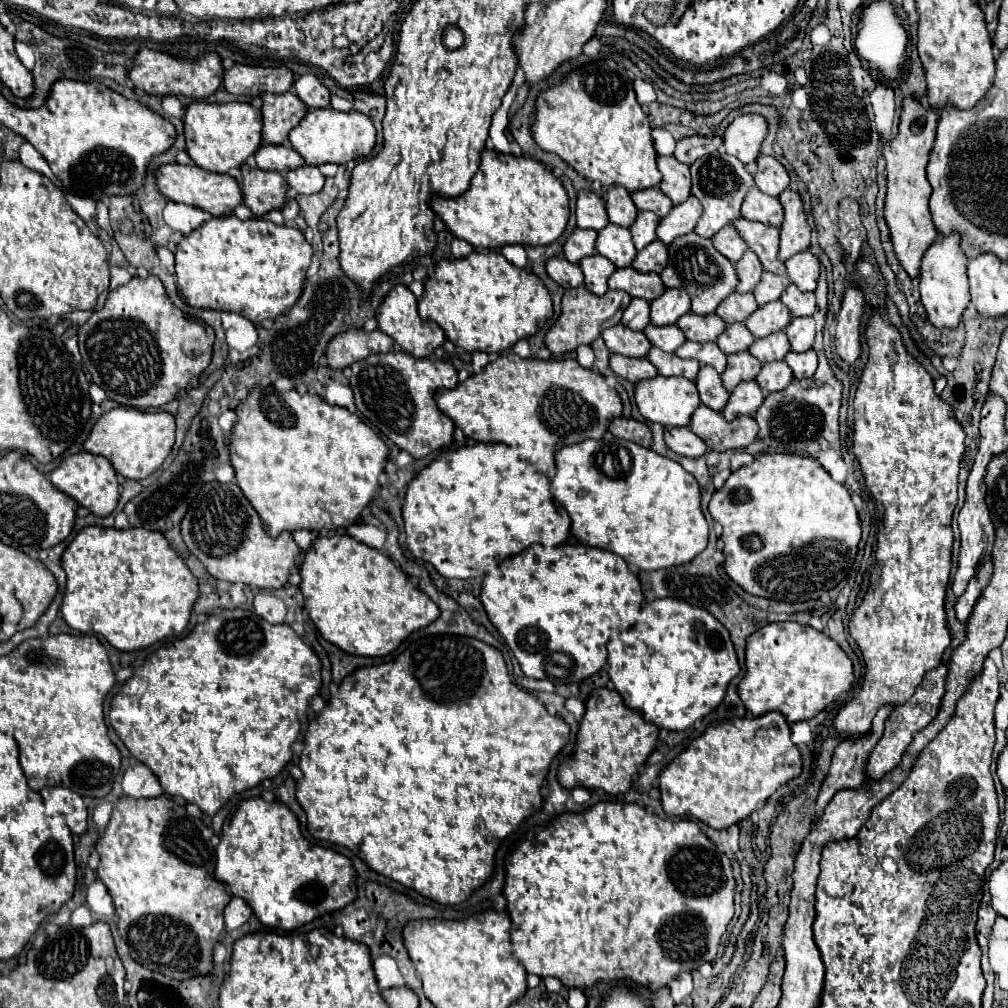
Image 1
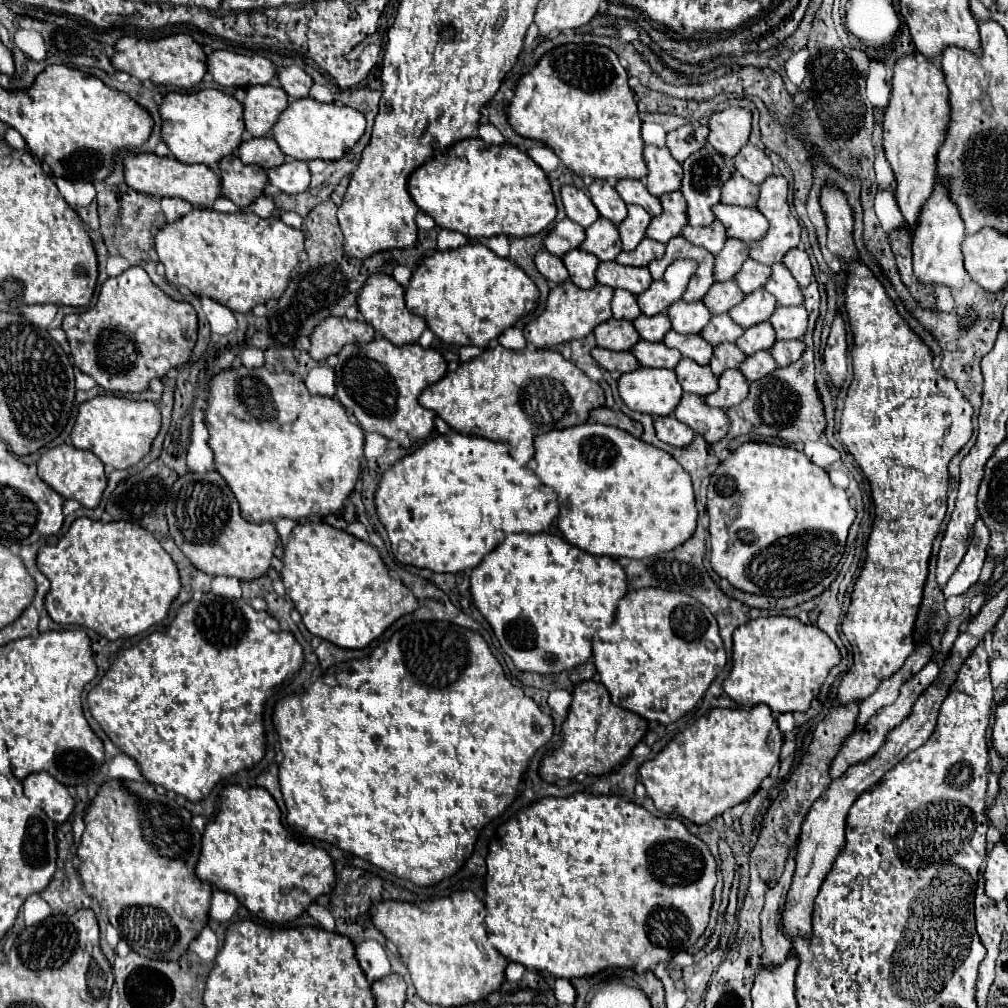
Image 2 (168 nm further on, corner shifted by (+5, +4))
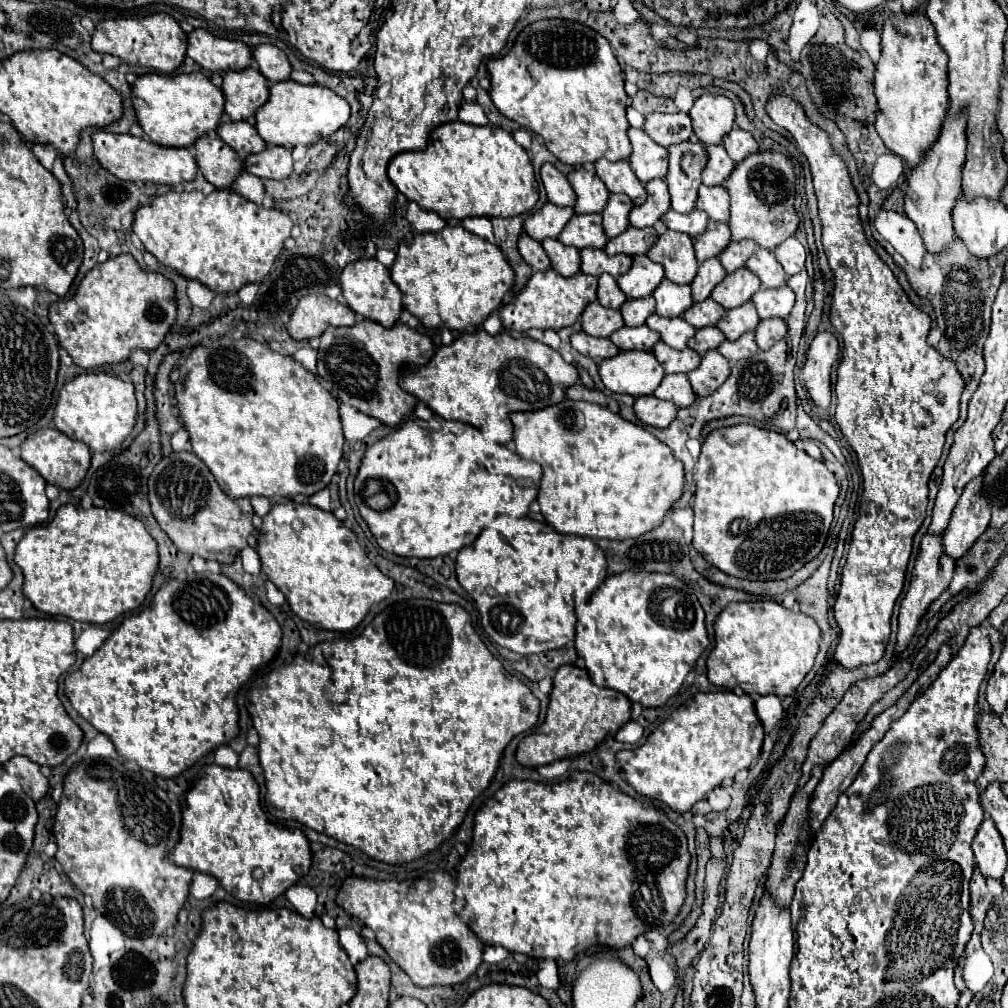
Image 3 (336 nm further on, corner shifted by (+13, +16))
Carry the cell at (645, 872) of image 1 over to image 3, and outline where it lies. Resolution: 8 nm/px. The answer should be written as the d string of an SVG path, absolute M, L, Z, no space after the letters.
M572 772L570 778L566 778L566 780L554 780L554 782L510 780L510 782L506 782L506 784L504 784L504 786L502 786L478 812L476 812L476 816L474 816L474 836L472 836L470 850L468 850L468 854L462 858L462 862L460 862L458 868L456 868L456 872L458 872L458 876L456 876L456 892L464 898L464 908L472 912L472 918L466 922L468 928L470 928L484 944L498 944L498 946L504 946L504 948L510 950L510 952L520 952L520 954L526 954L526 956L532 956L532 958L562 958L562 960L572 960L576 954L588 950L590 946L624 948L624 946L632 944L632 942L636 940L636 936L644 934L646 930L652 930L652 928L658 928L658 926L668 926L668 924L674 920L674 916L678 914L678 910L680 910L680 906L682 906L682 902L684 902L684 898L686 898L686 886L684 886L684 884L686 884L688 864L690 864L690 854L688 854L686 836L684 836L684 832L682 832L676 824L672 824L672 822L666 818L666 814L664 814L660 808L650 806L650 804L644 804L644 802L640 802L640 800L634 800L632 796L628 796L628 794L624 794L624 792L612 788L608 782L604 782L604 780L598 778L596 774L590 774L590 772Z

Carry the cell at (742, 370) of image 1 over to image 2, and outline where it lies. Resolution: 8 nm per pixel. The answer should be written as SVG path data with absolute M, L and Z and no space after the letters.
M720 344L714 348L714 356L710 360L710 368L714 372L714 376L722 376L724 370L730 368L738 368L738 364L742 364L742 360L746 358L746 354L736 346L736 344Z

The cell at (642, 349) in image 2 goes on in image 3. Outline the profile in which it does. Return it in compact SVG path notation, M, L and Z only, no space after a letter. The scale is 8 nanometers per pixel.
M622 326L620 330L612 332L610 340L620 350L650 350L656 342L660 342L660 336L658 336L658 332L654 332L646 326L636 326L636 328Z

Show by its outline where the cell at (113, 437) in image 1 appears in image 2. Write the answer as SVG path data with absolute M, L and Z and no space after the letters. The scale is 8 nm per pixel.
M98 396L80 406L70 440L72 446L94 452L108 468L126 470L136 466L150 452L152 442L160 432L160 424L162 416L154 402L136 402L120 396Z

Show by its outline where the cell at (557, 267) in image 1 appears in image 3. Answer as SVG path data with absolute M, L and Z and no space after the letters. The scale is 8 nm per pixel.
M522 234L520 240L518 240L518 252L526 260L526 264L532 266L534 272L542 272L542 270L550 268L550 260L548 260L544 248L540 246L540 242L532 240L526 234Z

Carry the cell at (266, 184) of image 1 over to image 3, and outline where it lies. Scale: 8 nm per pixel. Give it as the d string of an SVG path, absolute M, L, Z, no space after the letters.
M214 132L200 136L192 144L192 148L200 172L214 188L228 188L234 178L242 172L242 158Z

